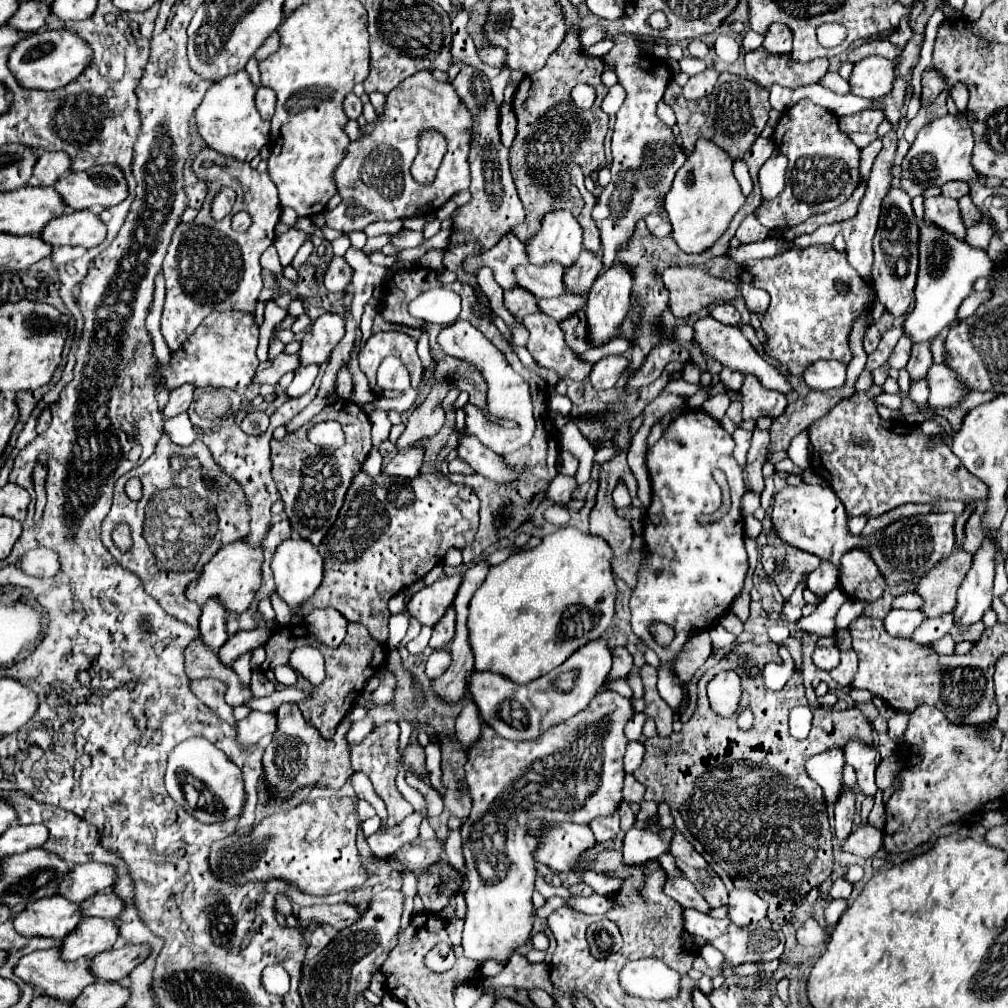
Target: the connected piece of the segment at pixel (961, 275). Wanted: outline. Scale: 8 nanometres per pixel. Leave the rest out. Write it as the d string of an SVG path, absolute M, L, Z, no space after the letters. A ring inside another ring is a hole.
M921 223L919 239L919 273L915 287L915 309L907 315L903 329L913 343L923 343L933 339L945 327L957 323L957 309L961 301L973 291L973 283L979 277L989 277L993 265L983 249L975 249L965 241L957 241L943 229L929 227Z

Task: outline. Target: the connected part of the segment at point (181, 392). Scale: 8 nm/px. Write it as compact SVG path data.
M183 385L181 389L175 389L171 395L169 395L169 401L165 405L165 409L161 411L165 419L171 419L179 413L185 413L189 409L189 403L193 399L193 391L195 387L193 385Z

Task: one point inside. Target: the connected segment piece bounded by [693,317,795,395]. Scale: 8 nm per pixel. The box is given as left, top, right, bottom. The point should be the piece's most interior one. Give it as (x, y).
(727, 344)

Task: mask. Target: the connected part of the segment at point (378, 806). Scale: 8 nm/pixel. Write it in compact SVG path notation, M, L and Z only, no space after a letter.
M353 773L349 781L351 781L351 785L353 785L355 797L373 805L375 811L377 811L377 815L381 817L381 823L387 825L387 809L385 809L385 803L383 803L383 799L375 793L369 777L367 777L365 773Z

